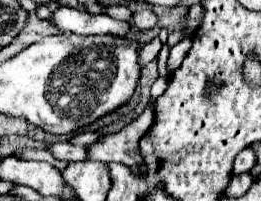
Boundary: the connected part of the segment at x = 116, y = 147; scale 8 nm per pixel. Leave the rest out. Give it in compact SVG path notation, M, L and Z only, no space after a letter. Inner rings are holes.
M147 107L141 117L137 117L133 123L129 123L123 131L115 135L107 135L103 141L89 145L89 159L91 161L103 161L103 163L123 163L125 167L133 169L133 173L141 175L145 173L143 157L137 149L139 139L149 131L153 123L153 111Z

